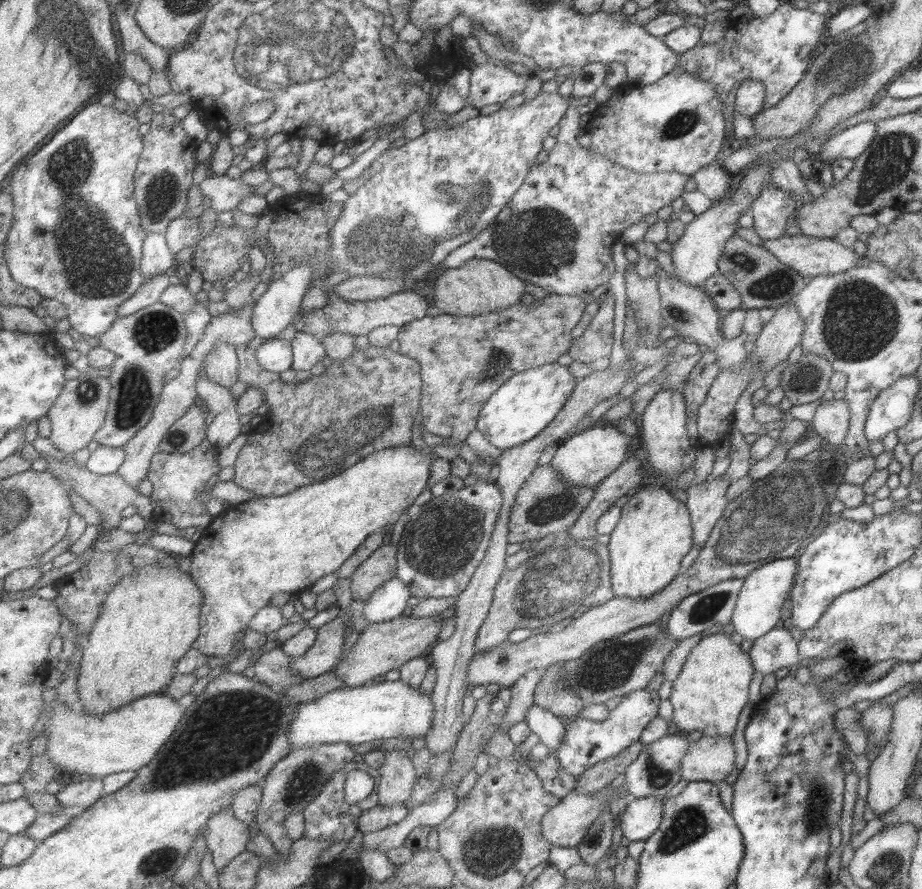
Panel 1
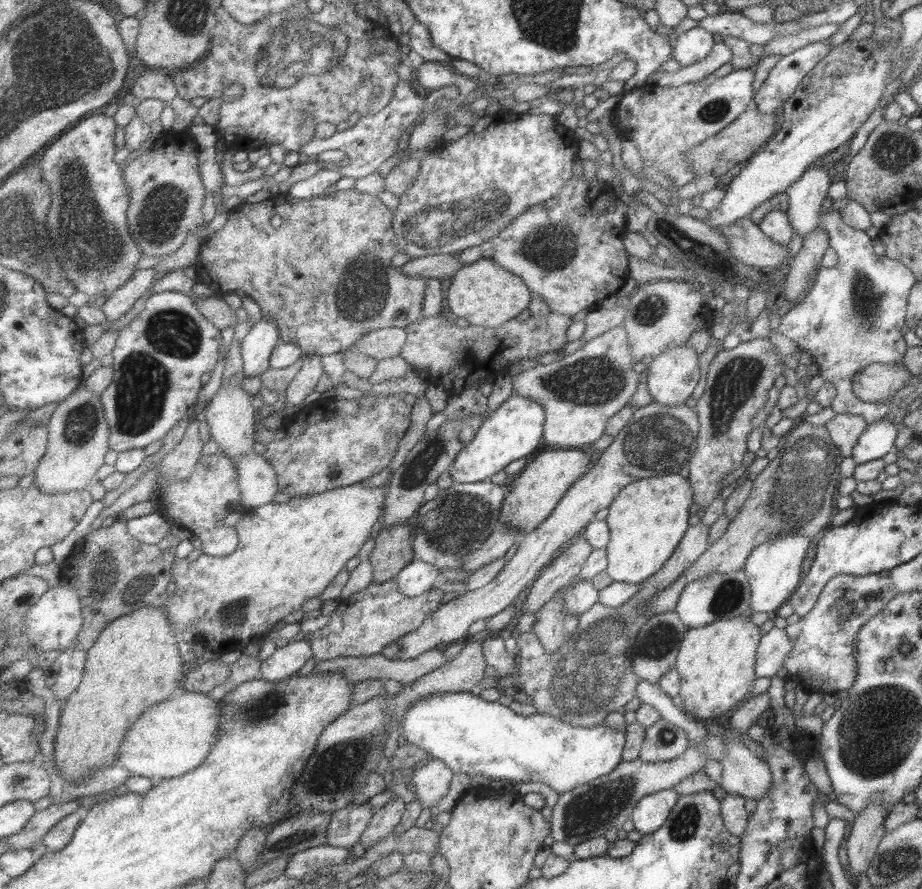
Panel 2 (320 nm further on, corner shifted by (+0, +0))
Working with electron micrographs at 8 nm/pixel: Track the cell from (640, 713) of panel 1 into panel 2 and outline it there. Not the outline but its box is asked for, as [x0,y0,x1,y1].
[400,692,625,795]

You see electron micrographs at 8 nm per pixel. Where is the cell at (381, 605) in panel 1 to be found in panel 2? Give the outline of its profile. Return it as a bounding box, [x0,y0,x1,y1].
[397,558,440,597]

